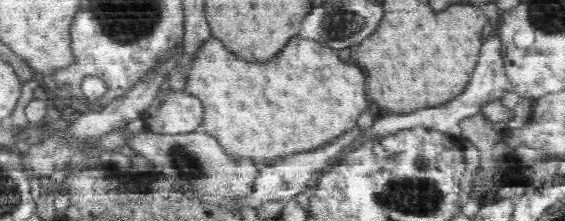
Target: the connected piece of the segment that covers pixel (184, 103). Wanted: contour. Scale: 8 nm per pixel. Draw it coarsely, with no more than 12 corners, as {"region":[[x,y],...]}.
{"region":[[161,89],[141,113],[145,129],[200,128],[204,106],[184,89]]}

